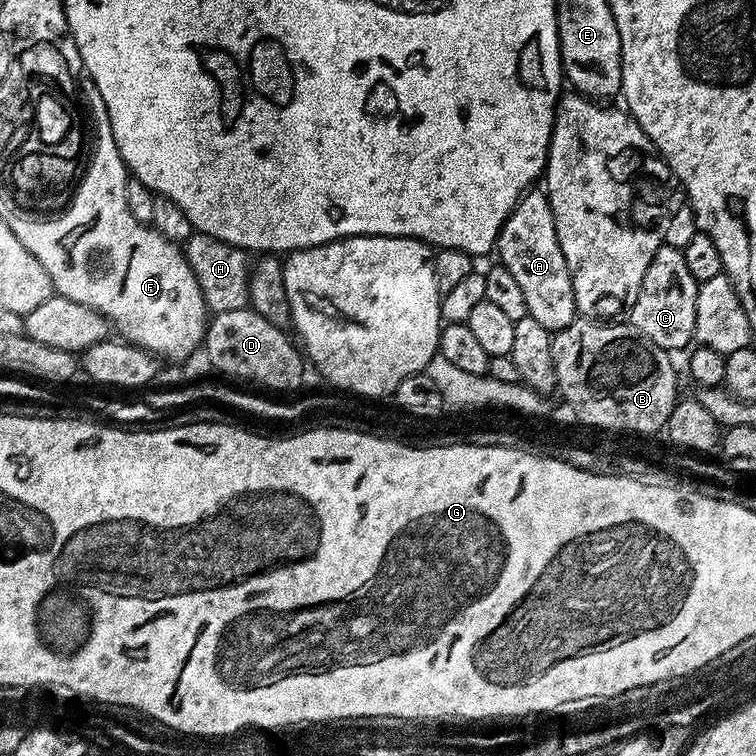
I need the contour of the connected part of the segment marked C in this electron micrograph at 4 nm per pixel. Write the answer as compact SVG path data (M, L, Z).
M661 243L654 259L650 261L650 267L646 269L646 278L642 278L638 302L634 302L630 310L632 327L646 338L650 338L654 346L662 346L669 350L684 347L687 349L693 343L696 334L699 289L700 285L697 284L694 274L690 274L686 266L684 249Z

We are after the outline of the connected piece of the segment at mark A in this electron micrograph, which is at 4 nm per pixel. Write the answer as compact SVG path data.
M529 190L520 197L514 210L506 218L495 251L500 252L499 263L522 285L528 316L550 333L561 332L578 319L574 302L574 286L562 246L558 246L558 230L554 230L554 214L550 210L547 191Z

